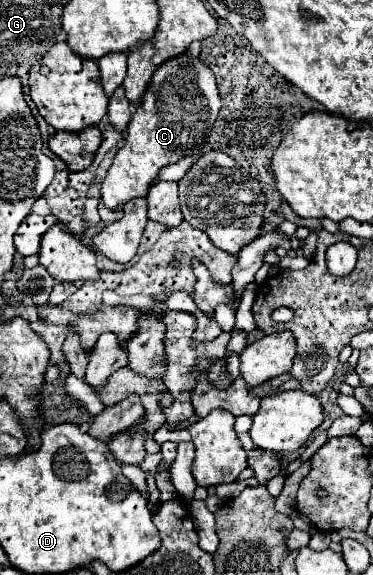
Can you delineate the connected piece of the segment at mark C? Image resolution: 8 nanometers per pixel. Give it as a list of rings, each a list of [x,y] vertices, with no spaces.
[[[193,54],[171,58],[155,70],[143,104],[131,116],[125,132],[127,144],[117,152],[101,186],[101,202],[111,208],[123,208],[133,198],[147,198],[149,186],[157,180],[159,170],[179,162],[187,154],[201,154],[213,122],[221,110],[221,98],[213,72]]]

